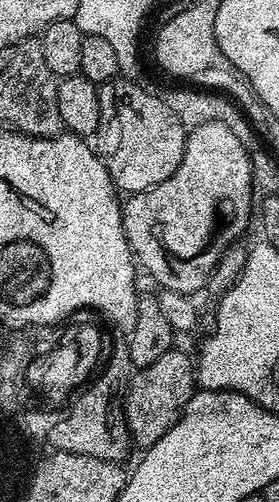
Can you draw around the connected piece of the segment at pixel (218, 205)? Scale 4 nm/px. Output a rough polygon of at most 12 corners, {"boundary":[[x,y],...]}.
{"boundary":[[206,120],[166,182],[123,201],[161,289],[212,279],[248,212],[249,149]]}

